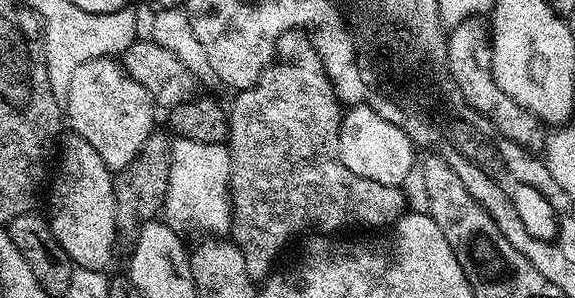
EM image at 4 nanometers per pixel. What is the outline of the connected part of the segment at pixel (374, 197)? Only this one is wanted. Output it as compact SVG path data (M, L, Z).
M294 30L286 32L279 41L279 56L276 62L266 68L265 73L255 82L255 86L242 88L236 93L233 105L228 105L229 113L229 138L227 147L229 157L233 163L233 173L229 175L229 206L233 210L233 223L231 225L231 239L237 245L237 249L243 254L243 262L247 262L247 274L255 282L264 281L265 277L274 271L273 263L277 260L277 255L296 238L300 232L305 232L308 228L318 228L321 234L341 234L344 228L377 228L373 230L385 230L397 223L397 219L406 211L405 196L402 189L397 186L383 186L379 182L371 182L371 178L359 178L359 174L351 174L347 166L343 166L341 161L341 151L339 150L339 130L341 129L341 118L343 115L342 101L338 100L337 93L333 90L333 81L325 72L321 60L317 57L317 52L311 47L310 41L305 40L300 31Z

